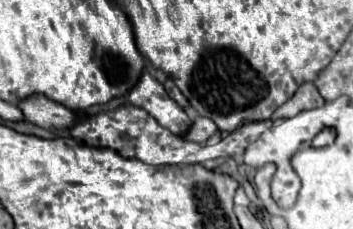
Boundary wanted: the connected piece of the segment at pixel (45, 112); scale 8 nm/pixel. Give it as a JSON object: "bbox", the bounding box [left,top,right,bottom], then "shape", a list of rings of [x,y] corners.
{"bbox":[19,94,77,128],"shape":[[[31,94],[19,102],[25,120],[39,128],[69,128],[75,124],[77,116],[59,102],[53,102],[41,94]]]}

